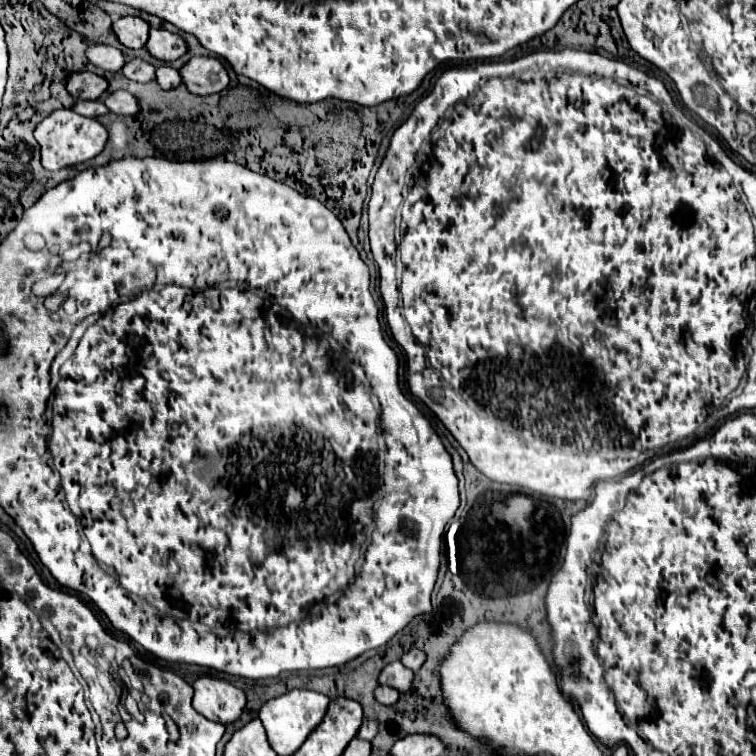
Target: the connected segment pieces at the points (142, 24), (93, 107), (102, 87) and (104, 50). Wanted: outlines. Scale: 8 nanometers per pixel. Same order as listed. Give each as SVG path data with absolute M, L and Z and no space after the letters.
M121 17L113 23L113 31L117 39L131 49L143 49L145 41L149 39L149 23L141 17Z
M77 101L73 105L73 111L77 111L83 117L101 117L101 115L109 113L109 109L105 109L103 101Z
M73 73L67 79L67 91L75 99L99 99L107 91L107 81L95 73Z
M91 45L87 49L87 59L95 67L101 67L105 71L121 71L123 65L127 63L125 55L111 45Z

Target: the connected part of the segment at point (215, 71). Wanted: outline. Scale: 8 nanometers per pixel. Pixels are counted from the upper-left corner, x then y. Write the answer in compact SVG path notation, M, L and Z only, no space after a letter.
M193 57L181 69L183 83L195 95L213 95L221 93L229 85L227 69L219 59L213 57Z

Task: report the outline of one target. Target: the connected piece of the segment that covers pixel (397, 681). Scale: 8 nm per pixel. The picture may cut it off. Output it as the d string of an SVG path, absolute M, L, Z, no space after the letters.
M393 661L381 671L379 683L391 685L395 689L401 689L401 693L407 693L413 685L413 677L415 677L415 673L411 669L405 669L405 665L401 665L401 661Z

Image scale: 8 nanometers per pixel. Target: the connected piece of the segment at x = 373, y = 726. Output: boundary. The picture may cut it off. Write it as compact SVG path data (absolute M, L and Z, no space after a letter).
M365 719L361 729L359 729L359 733L357 733L357 737L371 741L375 735L377 735L377 719L369 719L369 721Z

